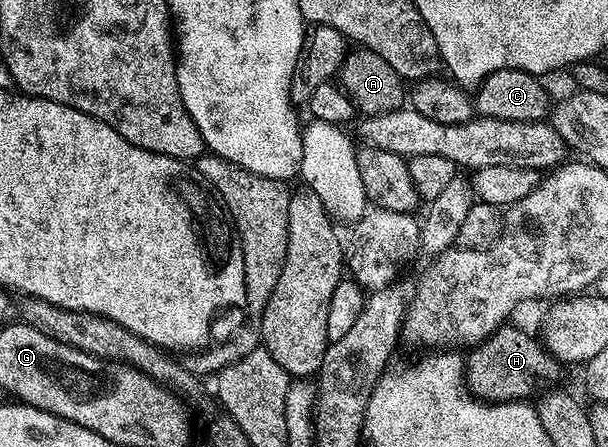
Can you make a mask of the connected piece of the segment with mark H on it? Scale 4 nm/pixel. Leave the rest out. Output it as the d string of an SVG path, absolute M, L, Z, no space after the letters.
M504 324L478 346L472 347L470 355L466 355L466 379L472 389L479 388L478 395L484 400L526 401L530 392L537 391L546 380L555 380L559 376L561 364L544 347L543 340L538 335L530 336L523 328L514 328L513 324Z

